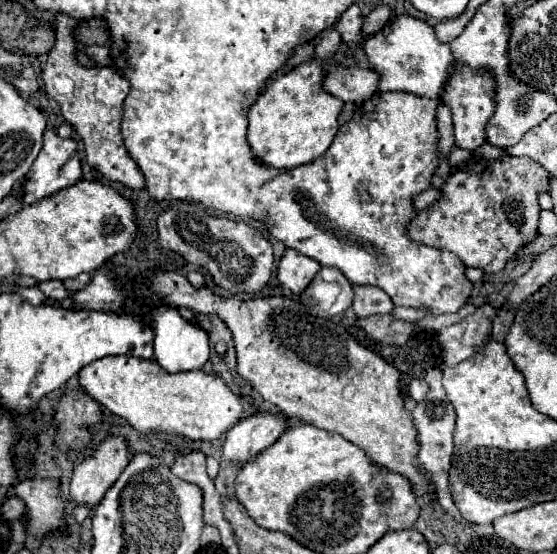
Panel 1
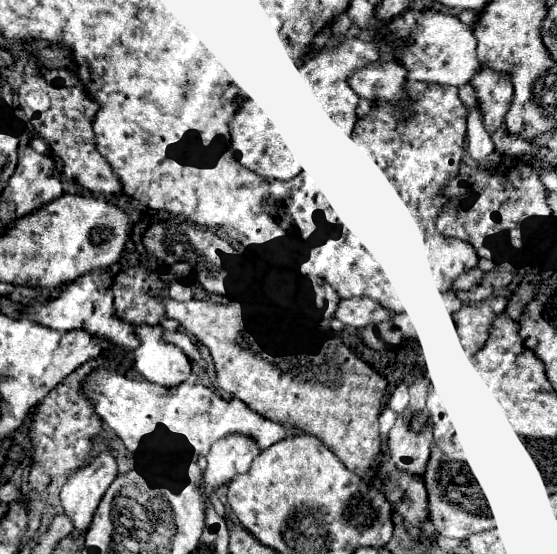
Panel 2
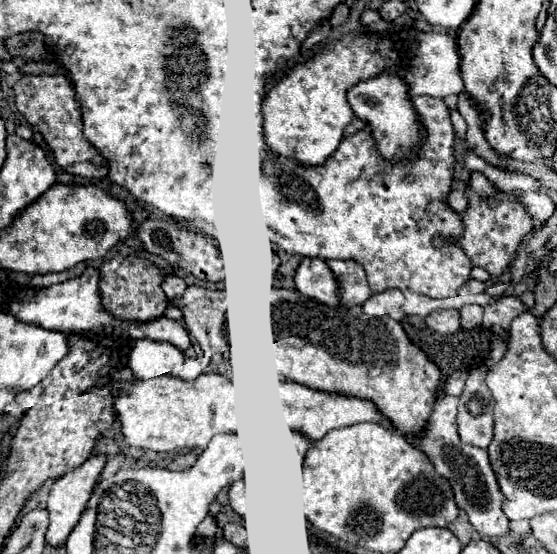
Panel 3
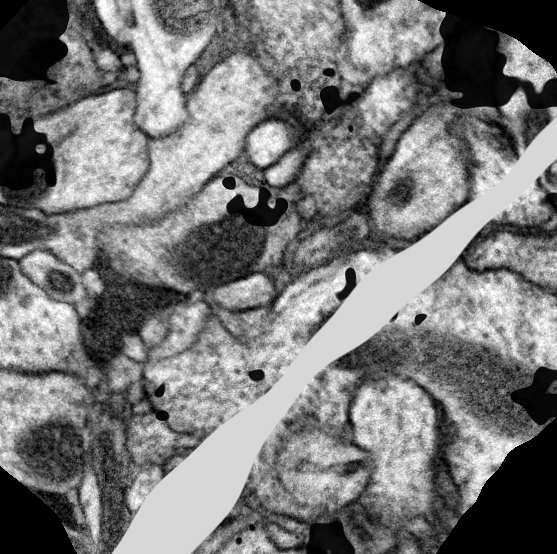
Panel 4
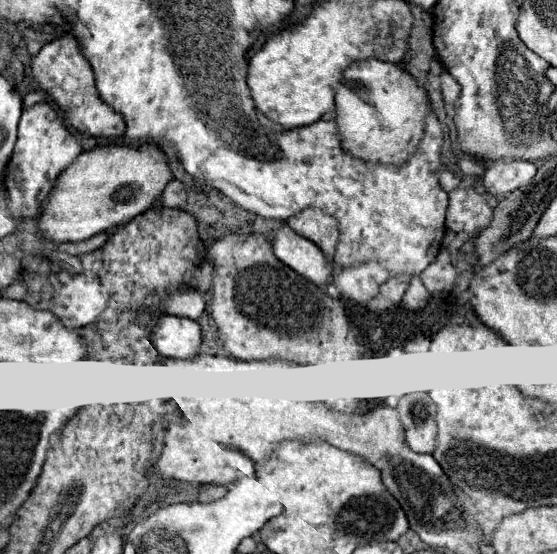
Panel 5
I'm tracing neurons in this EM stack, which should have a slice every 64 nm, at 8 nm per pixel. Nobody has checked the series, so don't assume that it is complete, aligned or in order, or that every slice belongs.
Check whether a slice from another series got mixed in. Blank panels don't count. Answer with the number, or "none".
none

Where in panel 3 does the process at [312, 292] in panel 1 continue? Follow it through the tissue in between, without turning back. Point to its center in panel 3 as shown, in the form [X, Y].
[356, 290]

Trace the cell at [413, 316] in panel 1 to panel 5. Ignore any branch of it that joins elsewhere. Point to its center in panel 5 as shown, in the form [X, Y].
[417, 296]

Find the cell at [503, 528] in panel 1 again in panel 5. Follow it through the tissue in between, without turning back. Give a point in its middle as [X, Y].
[520, 542]

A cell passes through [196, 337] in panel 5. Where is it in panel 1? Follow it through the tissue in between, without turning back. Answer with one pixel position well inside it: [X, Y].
[180, 346]

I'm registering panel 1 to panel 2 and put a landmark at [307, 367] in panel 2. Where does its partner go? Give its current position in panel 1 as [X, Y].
[320, 359]

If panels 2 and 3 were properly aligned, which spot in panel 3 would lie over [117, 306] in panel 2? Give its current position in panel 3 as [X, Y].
[108, 298]

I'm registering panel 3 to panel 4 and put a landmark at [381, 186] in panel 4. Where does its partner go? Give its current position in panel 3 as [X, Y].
[111, 246]

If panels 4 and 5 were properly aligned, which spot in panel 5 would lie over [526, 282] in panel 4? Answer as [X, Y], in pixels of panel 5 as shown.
[97, 75]

